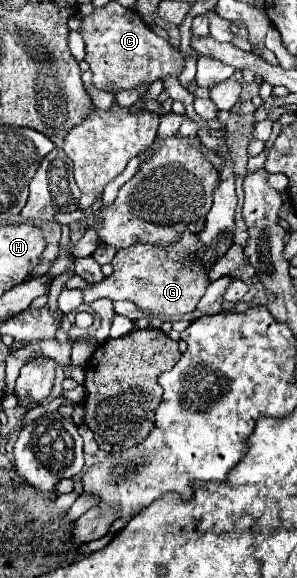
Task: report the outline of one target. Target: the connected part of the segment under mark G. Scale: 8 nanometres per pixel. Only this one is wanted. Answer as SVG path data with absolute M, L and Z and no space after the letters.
M185 234L179 242L163 248L153 244L133 244L129 248L117 250L111 264L113 274L99 284L83 288L83 302L91 304L97 298L111 300L131 300L143 310L153 310L165 316L177 316L193 312L199 298L209 286L207 272L199 268L199 260L191 254L197 246L197 236Z

